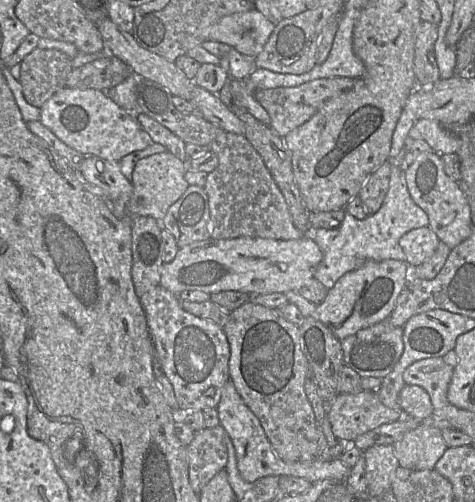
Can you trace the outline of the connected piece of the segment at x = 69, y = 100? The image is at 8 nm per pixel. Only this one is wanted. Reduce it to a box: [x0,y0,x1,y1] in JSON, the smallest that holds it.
[40,89,153,162]

